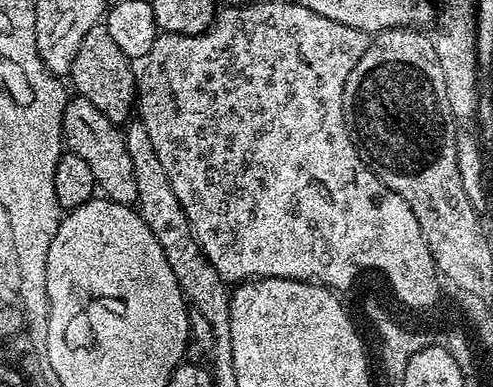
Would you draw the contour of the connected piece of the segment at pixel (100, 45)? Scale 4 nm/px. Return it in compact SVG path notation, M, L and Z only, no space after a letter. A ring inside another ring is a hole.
M104 23L92 26L91 31L83 38L68 77L71 80L76 95L91 101L99 111L116 125L128 121L130 112L134 111L136 103L136 73L132 61L124 56L116 46L111 32L107 31Z

